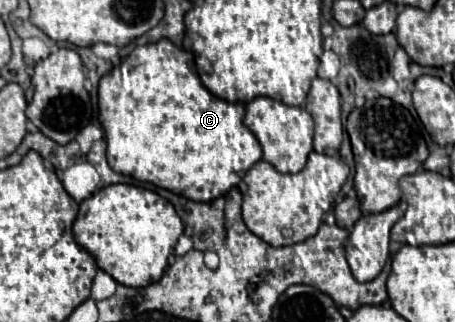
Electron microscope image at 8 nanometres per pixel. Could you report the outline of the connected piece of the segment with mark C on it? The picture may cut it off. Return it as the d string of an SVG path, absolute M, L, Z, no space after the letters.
M171 40L137 46L121 64L99 80L99 122L107 142L107 162L115 172L155 184L195 202L213 202L237 186L245 172L261 160L257 138L241 122L245 106L213 96L199 80L193 56Z

